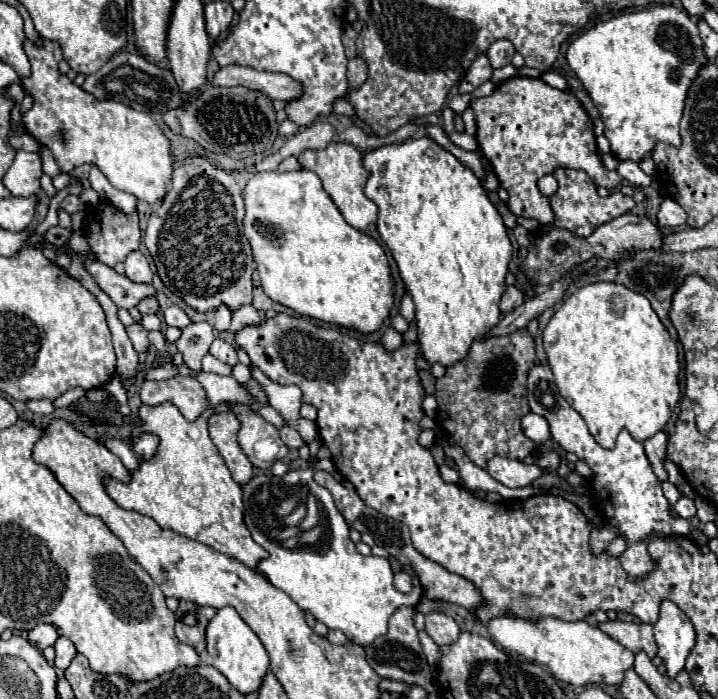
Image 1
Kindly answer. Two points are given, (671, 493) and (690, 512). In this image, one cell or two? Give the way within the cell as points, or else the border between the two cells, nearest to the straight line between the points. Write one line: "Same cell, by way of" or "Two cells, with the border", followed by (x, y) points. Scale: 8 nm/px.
Two cells, with the border (679, 517), (679, 514), (678, 512), (676, 512), (674, 506), (676, 505), (676, 502), (681, 498), (681, 496)

